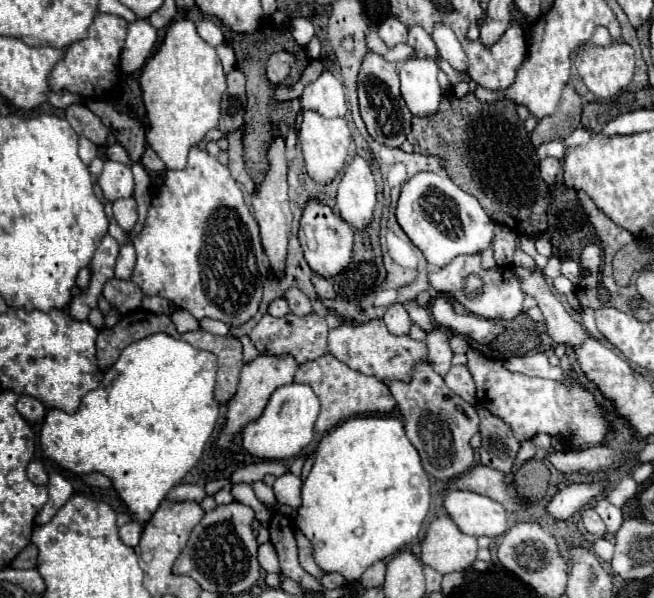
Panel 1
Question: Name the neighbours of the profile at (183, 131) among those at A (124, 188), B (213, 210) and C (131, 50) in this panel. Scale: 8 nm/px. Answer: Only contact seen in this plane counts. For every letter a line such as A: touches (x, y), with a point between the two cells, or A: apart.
A: apart
B: touches (165, 163)
C: touches (149, 57)

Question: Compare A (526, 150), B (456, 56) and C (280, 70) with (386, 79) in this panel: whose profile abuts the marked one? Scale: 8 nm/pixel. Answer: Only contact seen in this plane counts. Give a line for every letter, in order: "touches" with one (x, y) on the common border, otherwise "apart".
A: touches (411, 127)
B: apart
C: apart

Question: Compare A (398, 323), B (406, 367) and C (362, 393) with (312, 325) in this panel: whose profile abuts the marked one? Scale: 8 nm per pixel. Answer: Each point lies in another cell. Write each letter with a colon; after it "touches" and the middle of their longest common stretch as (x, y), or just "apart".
A: apart
B: touches (326, 340)
C: touches (314, 358)

